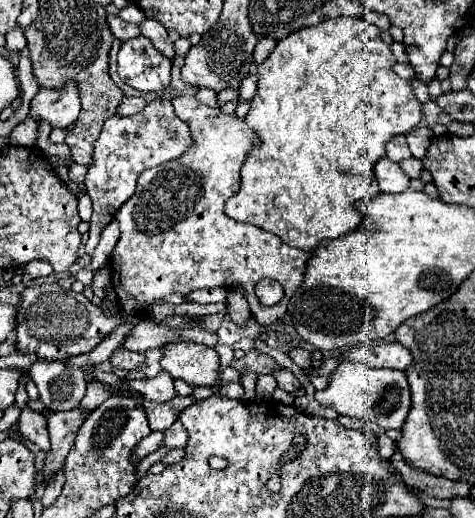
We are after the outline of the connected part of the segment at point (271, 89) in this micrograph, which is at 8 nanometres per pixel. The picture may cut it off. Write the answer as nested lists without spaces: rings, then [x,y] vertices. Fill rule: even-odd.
[[[327,18],[315,26],[295,30],[287,38],[279,40],[275,50],[269,54],[269,58],[257,66],[257,94],[251,100],[251,108],[245,116],[245,124],[257,134],[259,146],[253,146],[253,150],[249,152],[249,156],[241,168],[241,190],[233,198],[227,200],[225,212],[235,220],[249,222],[263,230],[269,230],[269,232],[277,234],[289,246],[297,246],[307,252],[313,252],[315,246],[325,238],[337,238],[337,236],[343,236],[351,230],[355,230],[355,226],[363,220],[363,216],[355,210],[355,202],[361,198],[375,198],[379,194],[373,168],[375,168],[375,162],[385,156],[385,144],[395,134],[409,134],[411,130],[415,130],[423,118],[423,112],[421,112],[423,104],[415,98],[411,84],[393,72],[395,62],[397,60],[393,58],[391,48],[381,40],[381,30],[363,18]]]

